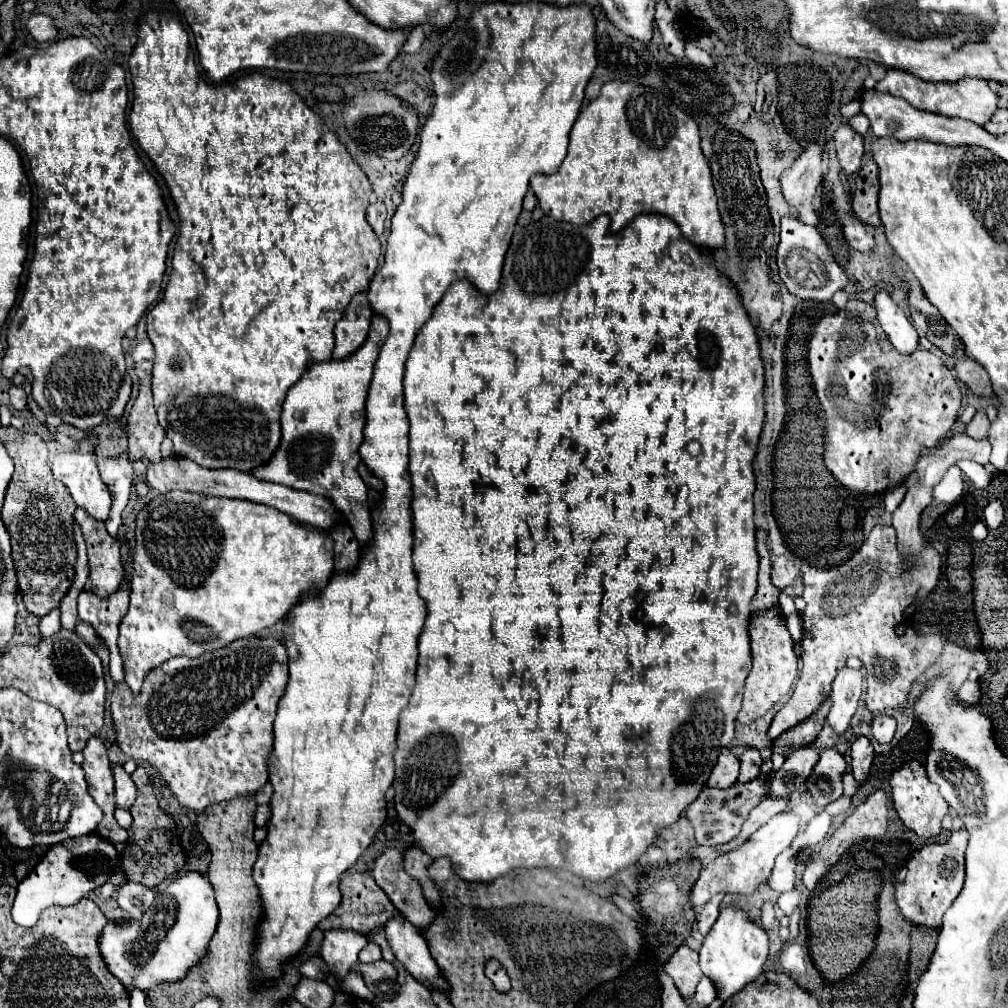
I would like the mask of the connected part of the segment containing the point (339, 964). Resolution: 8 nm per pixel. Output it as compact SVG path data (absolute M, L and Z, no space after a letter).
M328 930L322 944L322 958L330 968L330 974L342 982L344 974L350 972L352 964L358 960L360 950L366 946L368 938L354 934L350 930Z

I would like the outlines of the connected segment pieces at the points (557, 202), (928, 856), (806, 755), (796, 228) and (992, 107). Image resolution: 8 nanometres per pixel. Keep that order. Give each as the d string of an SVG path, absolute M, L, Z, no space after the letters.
M620 80L606 82L600 90L600 96L594 98L576 118L570 132L568 154L558 172L550 176L532 176L530 188L534 190L544 214L562 222L586 226L598 216L606 214L610 218L610 230L618 232L640 214L662 214L672 218L678 224L682 236L694 246L710 250L724 246L724 226L718 214L718 198L712 186L710 166L700 148L698 124L670 98L654 88Z
M962 828L952 832L944 844L928 844L914 852L908 864L896 874L896 904L900 914L912 924L924 924L926 928L940 928L944 910L954 902L964 884L964 850L968 844L968 832Z
M812 742L812 746L800 746L800 750L794 750L786 758L784 766L770 780L772 794L774 796L788 796L794 786L802 784L802 780L810 776L814 764L818 762L818 756L820 756L820 750L816 748L814 742Z
M782 218L782 230L780 230L780 244L776 250L776 262L778 272L786 288L806 300L818 300L826 302L832 298L836 290L842 290L848 284L848 278L844 270L836 264L834 256L828 250L828 244L820 236L816 226L806 226L798 218Z
M888 70L888 74L876 84L874 90L900 96L918 110L926 110L926 112L942 114L950 118L970 120L978 126L986 126L986 122L990 122L992 114L998 110L998 94L988 86L986 80L980 80L980 78L964 78L960 82L946 84L946 82L924 82L902 70Z

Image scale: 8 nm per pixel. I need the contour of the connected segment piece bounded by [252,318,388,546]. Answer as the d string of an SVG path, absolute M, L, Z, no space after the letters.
M374 318L368 338L356 354L348 356L346 360L328 360L312 366L308 374L304 374L304 378L300 378L300 382L288 390L280 418L282 444L268 466L252 472L256 478L320 494L332 500L352 526L360 546L372 538L372 520L368 510L368 486L358 474L358 446L362 442L366 420L364 402L372 378L372 366L386 334L388 322L384 318Z

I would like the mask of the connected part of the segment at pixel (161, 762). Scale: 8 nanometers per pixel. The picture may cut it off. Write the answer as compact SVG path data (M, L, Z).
M240 638L200 658L170 658L152 670L142 684L138 698L132 698L128 684L116 684L112 692L112 728L118 748L136 762L154 766L180 808L200 814L210 804L248 798L268 780L266 756L272 752L272 722L276 704L288 682L288 654L274 638Z

